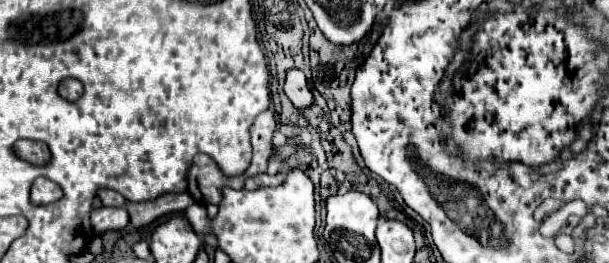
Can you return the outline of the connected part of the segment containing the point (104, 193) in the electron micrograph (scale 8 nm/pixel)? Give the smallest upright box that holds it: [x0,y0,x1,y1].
[97,188,125,206]

